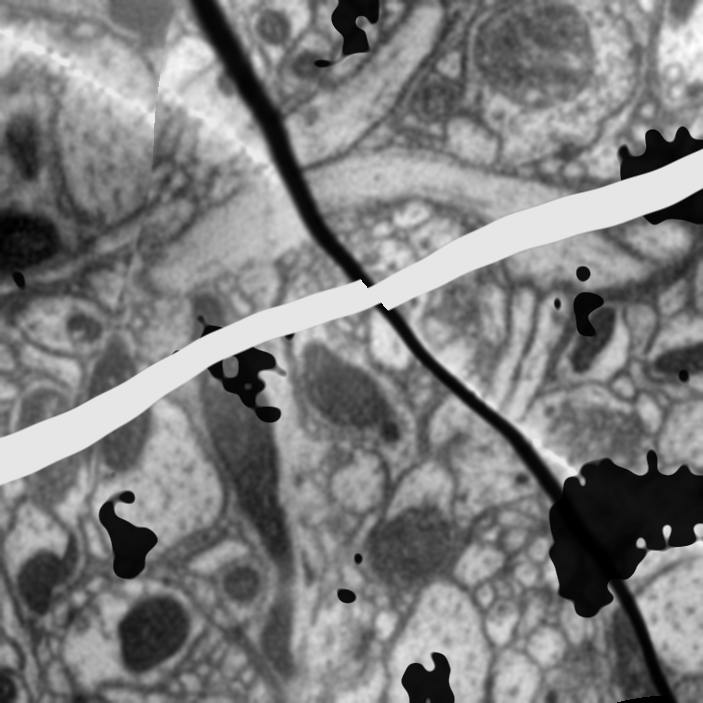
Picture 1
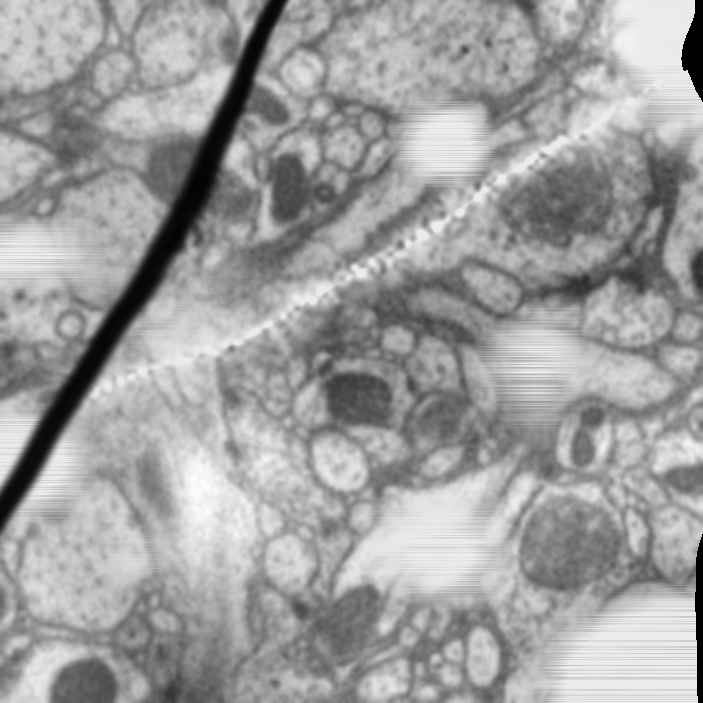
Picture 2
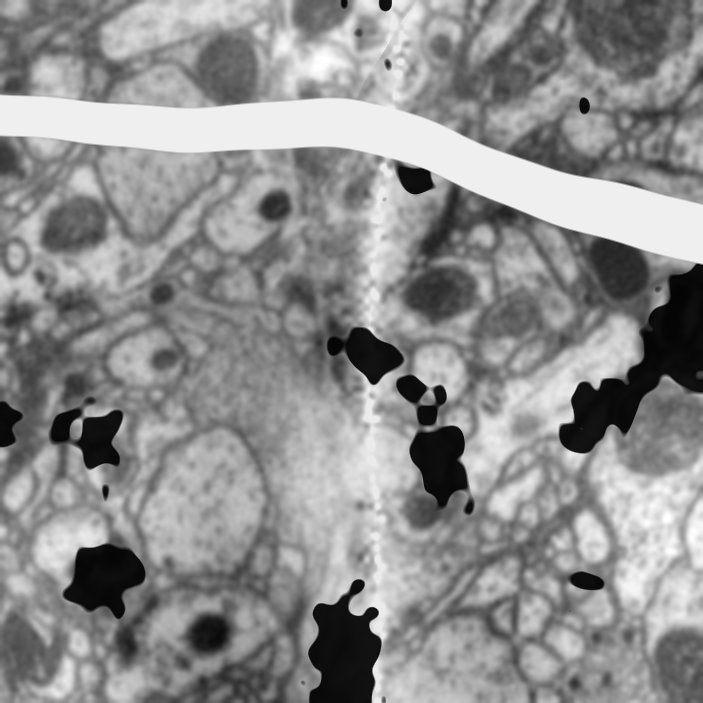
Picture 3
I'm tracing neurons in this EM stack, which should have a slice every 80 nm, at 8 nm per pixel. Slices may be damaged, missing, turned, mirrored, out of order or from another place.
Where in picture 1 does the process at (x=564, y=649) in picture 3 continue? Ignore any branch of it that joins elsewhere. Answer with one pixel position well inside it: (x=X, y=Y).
(x=548, y=647)

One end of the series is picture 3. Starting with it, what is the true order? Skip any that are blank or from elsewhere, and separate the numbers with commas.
3, 2, 1

